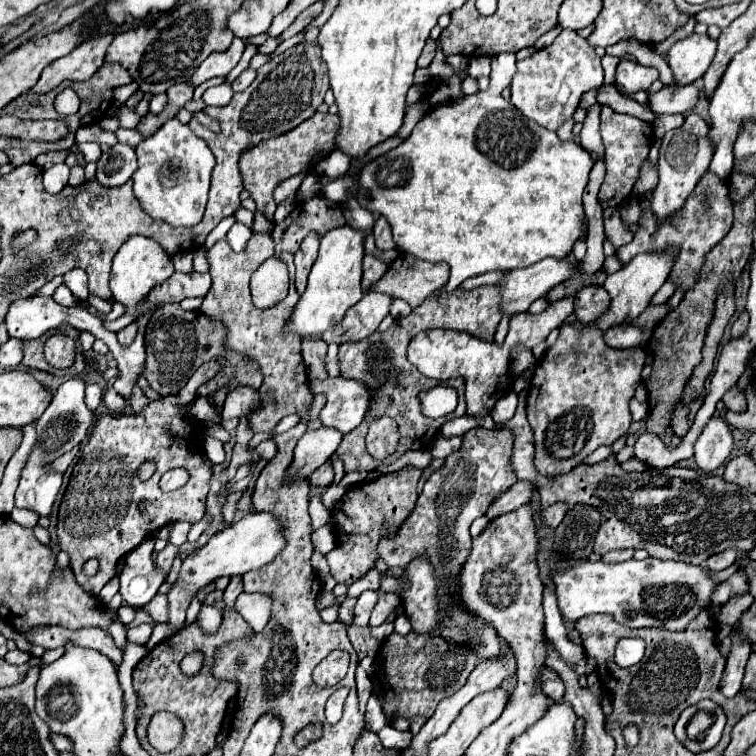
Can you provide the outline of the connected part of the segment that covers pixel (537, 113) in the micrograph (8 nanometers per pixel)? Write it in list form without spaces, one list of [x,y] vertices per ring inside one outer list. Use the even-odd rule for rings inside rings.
[[[563,29],[553,45],[517,61],[517,73],[511,81],[511,103],[541,127],[557,131],[565,119],[573,117],[581,95],[599,85],[603,85],[603,67],[595,47],[589,47],[587,39],[577,35],[577,31]]]

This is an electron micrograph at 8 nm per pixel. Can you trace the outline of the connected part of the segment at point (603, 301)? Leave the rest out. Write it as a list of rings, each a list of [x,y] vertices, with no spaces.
[[[587,285],[575,297],[575,315],[581,323],[593,323],[609,309],[609,293],[601,285]]]

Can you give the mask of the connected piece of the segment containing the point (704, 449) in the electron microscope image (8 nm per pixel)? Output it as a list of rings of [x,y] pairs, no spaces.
[[[719,403],[717,405],[719,415],[713,415],[709,419],[709,423],[703,427],[703,431],[697,439],[697,445],[693,445],[695,463],[703,473],[715,471],[719,465],[723,465],[733,449],[733,435],[729,431],[729,423],[725,421],[721,409],[723,409],[723,405]]]

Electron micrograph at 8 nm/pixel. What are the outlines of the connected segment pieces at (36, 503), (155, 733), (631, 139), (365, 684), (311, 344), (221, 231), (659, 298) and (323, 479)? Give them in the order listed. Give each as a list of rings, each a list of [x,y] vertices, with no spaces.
[[[69,379],[57,389],[57,393],[53,395],[51,405],[45,409],[45,413],[37,421],[37,427],[35,427],[37,441],[33,445],[33,451],[27,457],[27,463],[21,471],[19,487],[15,491],[15,507],[17,509],[35,511],[41,517],[47,517],[51,513],[55,497],[57,497],[57,493],[61,489],[61,483],[63,483],[63,473],[51,471],[47,467],[57,457],[61,457],[63,453],[67,453],[71,447],[79,445],[87,437],[95,413],[87,409],[83,399],[85,399],[85,383],[81,379]]]
[[[157,713],[149,723],[149,743],[157,751],[171,751],[181,743],[183,723],[173,713]]]
[[[601,107],[601,137],[603,137],[603,145],[605,145],[607,173],[605,173],[601,191],[599,191],[599,201],[601,201],[603,209],[619,207],[629,197],[629,193],[639,177],[641,163],[649,155],[649,147],[653,141],[653,127],[631,115],[615,113],[611,107]]]
[[[357,667],[357,691],[359,691],[359,707],[361,707],[361,711],[365,711],[365,705],[367,705],[367,701],[369,701],[369,697],[371,697],[371,693],[373,693],[373,683],[371,683],[371,679],[369,679],[369,675],[361,669],[361,667]]]
[[[303,339],[303,361],[309,379],[327,379],[325,353],[327,343],[323,339]]]
[[[233,215],[233,217],[227,217],[227,219],[223,219],[223,221],[221,221],[221,223],[219,223],[219,225],[217,225],[217,227],[215,227],[211,233],[209,233],[209,237],[207,237],[207,243],[203,245],[203,249],[207,251],[207,249],[209,249],[209,247],[211,247],[211,245],[217,241],[217,239],[225,237],[225,235],[227,235],[227,231],[231,229],[231,225],[233,225],[233,223],[235,223],[235,215]]]
[[[667,280],[659,291],[652,297],[650,301],[650,305],[658,305],[665,303],[675,292],[674,282],[671,280]]]
[[[331,461],[323,463],[323,465],[311,475],[311,483],[317,485],[317,487],[323,487],[323,489],[333,483],[333,465],[331,465]]]

